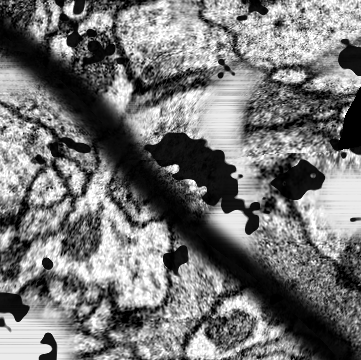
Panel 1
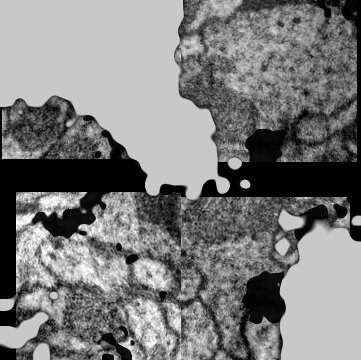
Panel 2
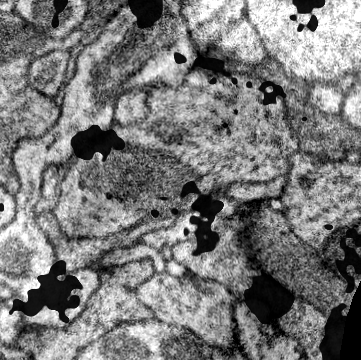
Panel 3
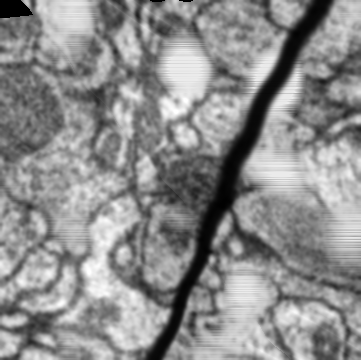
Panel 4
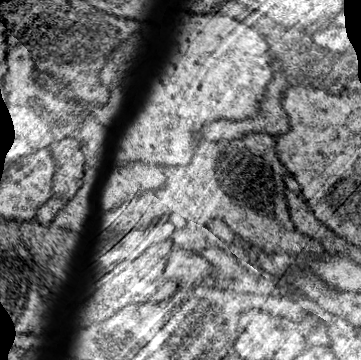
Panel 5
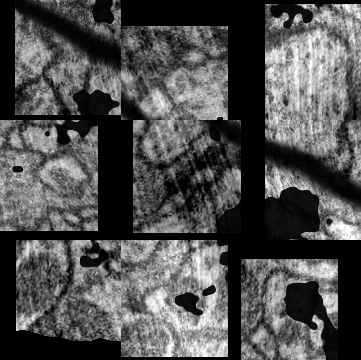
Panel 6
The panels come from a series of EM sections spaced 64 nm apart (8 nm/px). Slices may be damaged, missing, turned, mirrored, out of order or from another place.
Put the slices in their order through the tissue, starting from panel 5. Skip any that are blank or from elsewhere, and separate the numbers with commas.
5, 6, 2, 3, 1, 4

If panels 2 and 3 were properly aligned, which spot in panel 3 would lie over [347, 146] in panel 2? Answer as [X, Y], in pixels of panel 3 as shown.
[274, 205]

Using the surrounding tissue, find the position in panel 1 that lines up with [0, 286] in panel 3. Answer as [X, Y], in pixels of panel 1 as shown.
[67, 278]

